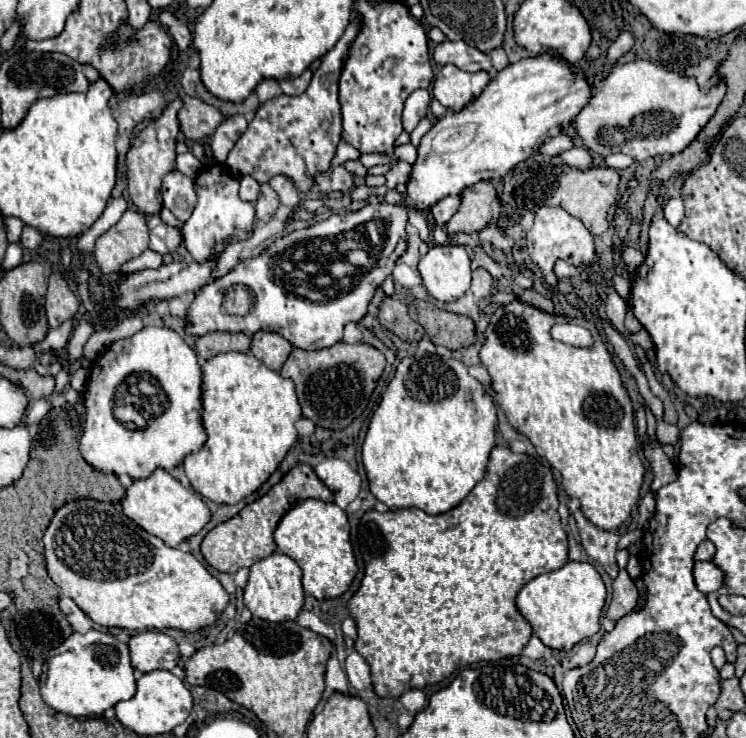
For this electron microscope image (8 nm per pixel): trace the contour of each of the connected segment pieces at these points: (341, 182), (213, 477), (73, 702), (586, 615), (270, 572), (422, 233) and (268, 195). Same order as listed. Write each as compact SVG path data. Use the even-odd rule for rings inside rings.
M334 166L332 172L330 172L330 180L332 180L332 190L350 192L354 188L352 174L344 166Z
M224 352L216 354L202 364L202 426L208 436L200 452L184 458L184 472L192 488L218 504L236 504L256 492L296 442L296 420L302 416L300 404L294 392L294 382L282 378L278 372L266 368L250 352Z
M88 630L86 634L72 634L48 660L46 682L40 684L44 702L56 712L76 718L100 716L120 700L130 700L136 692L134 668L130 666L128 646L118 642L112 634Z
M566 562L560 570L530 580L516 598L516 608L548 648L572 650L580 640L600 630L600 614L606 602L606 586L596 568L588 562Z
M272 554L250 566L248 584L244 588L246 608L266 622L286 622L294 620L304 606L304 588L302 588L302 570L286 554Z
M409 209L408 210L408 223L406 226L406 231L409 234L409 224L418 232L418 235L424 242L432 242L430 240L431 234L431 229L430 226L428 226L428 221L426 218L426 215L423 212L416 211L414 209Z
M264 182L260 186L260 194L258 194L258 200L256 200L256 218L260 222L268 222L276 210L278 210L278 194L272 190L272 186L268 182Z

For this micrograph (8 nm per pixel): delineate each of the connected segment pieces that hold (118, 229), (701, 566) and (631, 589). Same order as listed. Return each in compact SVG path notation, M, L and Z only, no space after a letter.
M126 210L122 218L104 232L94 246L94 258L102 274L118 272L120 266L148 248L146 216L136 210Z
M694 562L694 582L696 588L704 594L718 590L724 584L724 574L718 566L714 566L712 562Z
M620 568L620 572L612 584L612 600L608 604L606 616L610 620L620 620L622 616L630 614L636 608L636 602L638 602L638 590L636 590L632 578L628 576L628 572Z

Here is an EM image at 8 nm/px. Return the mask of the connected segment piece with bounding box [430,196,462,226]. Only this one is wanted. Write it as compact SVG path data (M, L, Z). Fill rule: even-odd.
M448 196L448 198L442 198L436 206L432 206L432 208L430 208L430 212L432 212L432 216L434 216L436 224L438 224L438 226L446 224L446 222L456 214L456 210L458 210L458 206L460 206L460 202L462 202L462 198L460 198L460 196Z

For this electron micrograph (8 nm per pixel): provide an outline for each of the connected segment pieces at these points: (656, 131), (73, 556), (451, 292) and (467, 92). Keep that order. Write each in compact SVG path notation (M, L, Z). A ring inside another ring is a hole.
M648 60L616 64L606 80L594 82L594 78L588 78L588 82L592 86L592 100L574 120L584 146L602 158L622 152L638 162L682 152L708 124L726 94L724 80L702 90L696 78L660 68Z
M98 500L66 502L56 510L42 540L48 576L62 594L70 596L96 624L138 632L164 628L196 632L212 624L228 604L228 594L222 584L190 552L166 546L160 538L134 524L116 504Z
M432 246L418 270L428 294L440 302L458 300L470 288L470 256L464 246Z
M446 64L434 78L434 98L450 108L450 110L462 110L472 100L480 96L484 86L490 82L490 74L480 72L466 72L456 68L454 64Z

